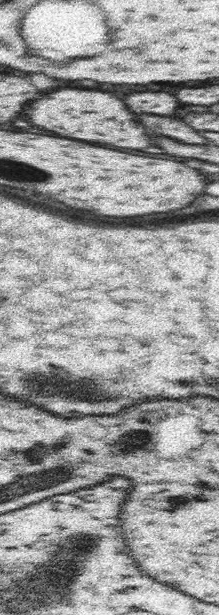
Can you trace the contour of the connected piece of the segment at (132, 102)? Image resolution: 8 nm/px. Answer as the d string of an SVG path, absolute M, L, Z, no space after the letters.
M142 91L142 93L132 93L126 99L126 105L134 113L154 113L154 115L170 115L176 111L178 101L174 95L164 93L164 91Z

